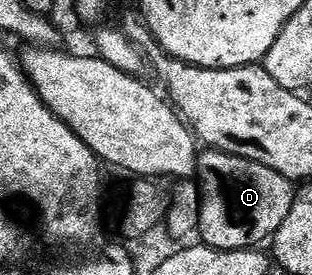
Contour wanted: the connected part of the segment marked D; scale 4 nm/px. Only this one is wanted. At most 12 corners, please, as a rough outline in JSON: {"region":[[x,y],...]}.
{"region":[[198,155],[200,243],[244,252],[287,222],[294,181]]}

